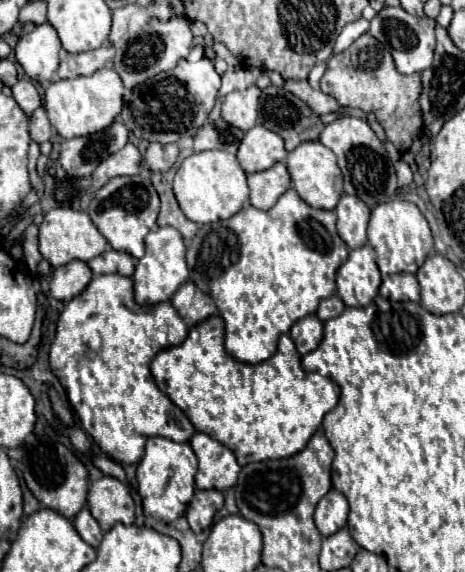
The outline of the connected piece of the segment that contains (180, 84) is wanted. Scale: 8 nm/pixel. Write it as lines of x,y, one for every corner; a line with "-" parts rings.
201,58
199,62
181,60
173,70
157,74
155,78
139,84
129,102
129,112
135,120
135,128
141,132
177,132
181,136
195,136
199,126
205,124
209,112
215,106
221,76
215,72
213,62

